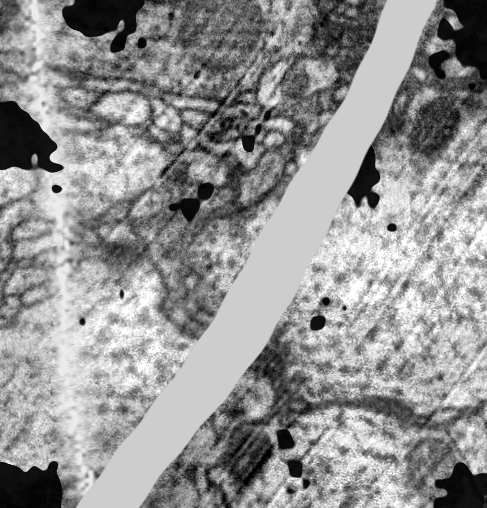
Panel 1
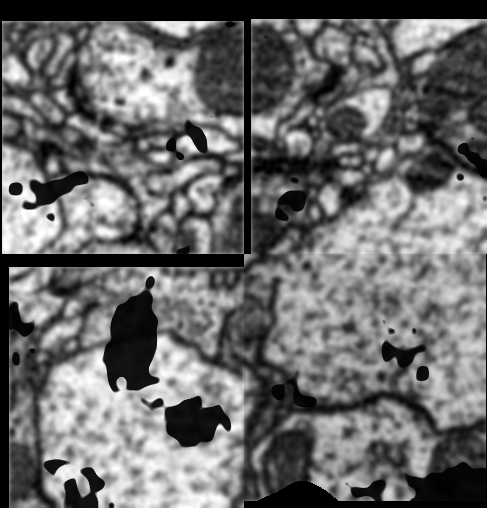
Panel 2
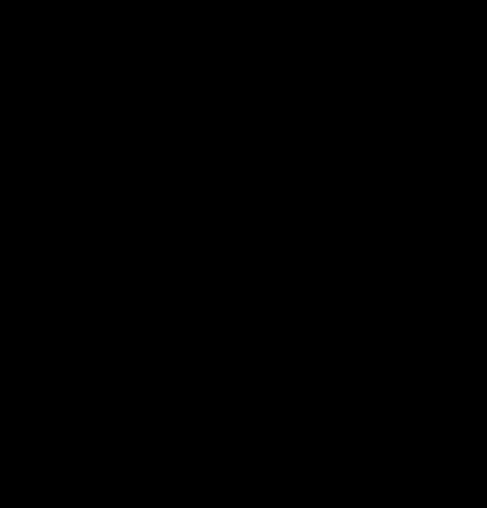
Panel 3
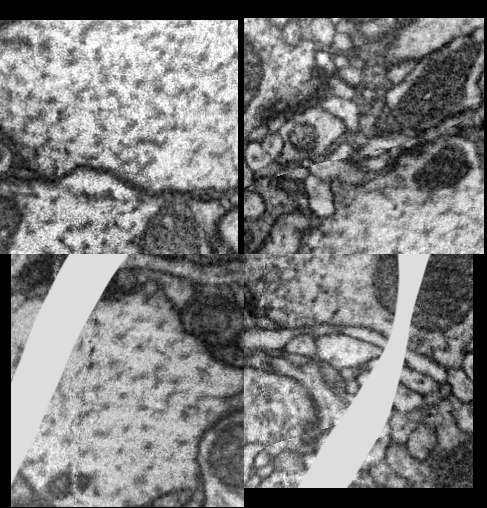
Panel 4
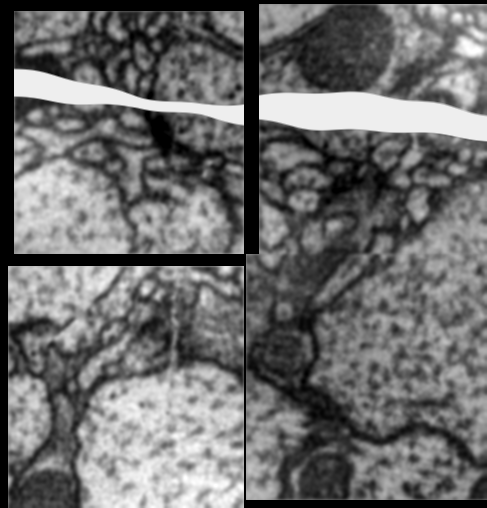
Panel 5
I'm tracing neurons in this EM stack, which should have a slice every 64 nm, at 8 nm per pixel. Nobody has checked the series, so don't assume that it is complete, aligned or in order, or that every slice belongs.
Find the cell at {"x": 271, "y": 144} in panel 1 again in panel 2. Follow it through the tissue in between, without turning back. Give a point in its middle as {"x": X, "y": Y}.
{"x": 331, "y": 196}

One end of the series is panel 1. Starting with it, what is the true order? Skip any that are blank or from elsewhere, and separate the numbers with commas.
1, 4, 5, 2

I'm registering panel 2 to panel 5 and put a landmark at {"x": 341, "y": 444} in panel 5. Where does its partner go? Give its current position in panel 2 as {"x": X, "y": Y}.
{"x": 302, "y": 416}

